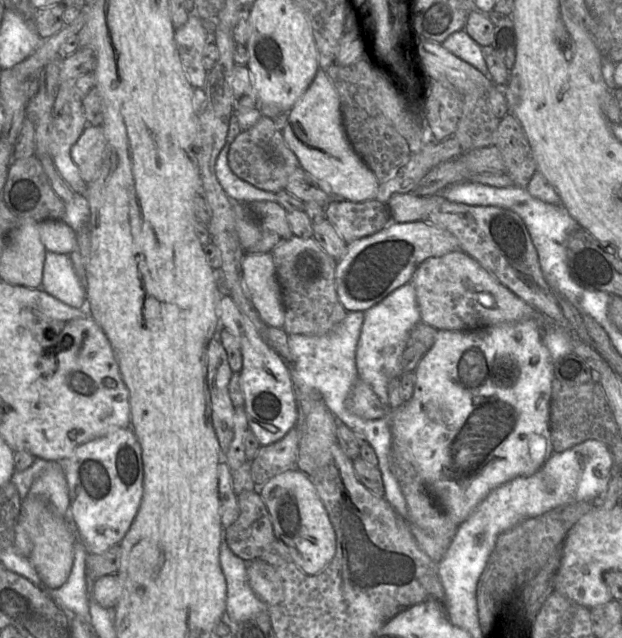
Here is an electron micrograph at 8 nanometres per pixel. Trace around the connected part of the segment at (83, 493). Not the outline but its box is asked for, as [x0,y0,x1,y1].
[63,427,144,554]

